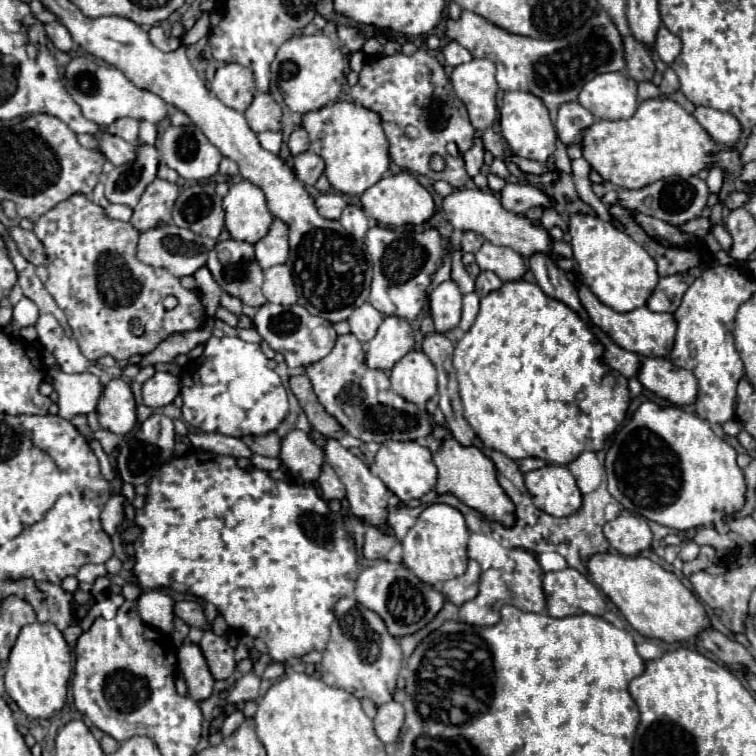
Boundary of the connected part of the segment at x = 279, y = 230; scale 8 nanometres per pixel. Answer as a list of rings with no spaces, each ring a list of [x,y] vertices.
[[[273,220],[269,234],[255,244],[255,256],[261,268],[269,268],[275,264],[285,264],[289,256],[289,242],[287,242],[287,226],[281,220]]]

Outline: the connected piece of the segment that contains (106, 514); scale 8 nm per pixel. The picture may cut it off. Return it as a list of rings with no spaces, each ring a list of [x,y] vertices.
[[[113,494],[109,498],[109,502],[105,504],[103,512],[101,512],[101,522],[103,522],[103,530],[107,532],[108,535],[112,536],[117,532],[117,528],[121,526],[123,518],[125,518],[125,496],[123,494]]]

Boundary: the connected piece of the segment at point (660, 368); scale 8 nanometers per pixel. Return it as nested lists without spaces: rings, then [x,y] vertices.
[[[643,358],[637,378],[647,390],[669,400],[675,406],[687,406],[697,400],[695,374],[675,366],[671,360]]]

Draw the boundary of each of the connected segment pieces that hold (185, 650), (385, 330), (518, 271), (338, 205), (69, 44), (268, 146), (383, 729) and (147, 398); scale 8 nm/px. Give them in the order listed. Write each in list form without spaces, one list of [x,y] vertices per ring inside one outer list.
[[[183,644],[179,648],[179,670],[185,676],[191,698],[205,700],[211,696],[215,678],[211,676],[205,656],[197,644]]]
[[[387,316],[375,338],[367,344],[367,366],[391,370],[409,350],[413,350],[413,346],[415,340],[409,322],[397,316]]]
[[[485,242],[479,248],[479,252],[475,254],[475,260],[481,270],[495,272],[503,282],[521,280],[527,270],[523,258],[517,252],[505,246],[495,246],[491,242]]]
[[[327,192],[327,194],[321,194],[317,200],[315,200],[315,206],[319,210],[319,214],[323,218],[331,218],[331,220],[339,220],[343,208],[347,206],[345,198],[339,194],[339,192]]]
[[[59,22],[45,24],[45,32],[47,32],[49,40],[55,44],[57,50],[61,50],[61,52],[71,52],[71,48],[73,48],[73,40],[71,40],[69,30],[67,30],[63,24],[59,24]]]
[[[261,132],[259,134],[259,142],[265,150],[273,152],[273,154],[279,154],[279,148],[281,148],[281,134],[279,132]]]
[[[389,702],[377,708],[377,716],[373,720],[375,732],[383,742],[395,742],[399,738],[399,730],[405,720],[405,710],[399,702]]]
[[[155,372],[155,376],[143,384],[143,402],[149,408],[163,408],[173,402],[179,390],[181,384],[177,376],[169,372]]]

